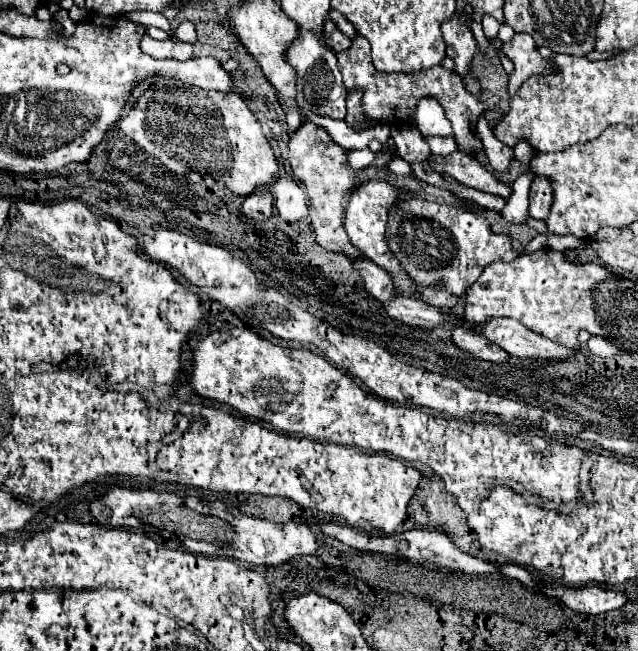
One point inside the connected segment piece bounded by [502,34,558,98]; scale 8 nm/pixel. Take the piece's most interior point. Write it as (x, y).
(522, 51)

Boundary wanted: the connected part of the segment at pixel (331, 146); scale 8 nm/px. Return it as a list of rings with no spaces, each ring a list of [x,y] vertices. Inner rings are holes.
[[[304,122],[290,138],[288,156],[290,156],[290,166],[292,166],[294,176],[300,178],[306,186],[310,226],[312,226],[312,232],[316,236],[316,242],[322,248],[332,250],[332,252],[340,252],[352,260],[366,258],[362,254],[362,250],[358,250],[350,242],[346,228],[344,228],[344,216],[346,216],[344,200],[354,192],[354,188],[358,188],[362,182],[366,182],[366,180],[360,180],[362,170],[354,170],[346,164],[348,150],[344,150],[340,144],[336,144],[324,128],[312,124],[312,122]]]

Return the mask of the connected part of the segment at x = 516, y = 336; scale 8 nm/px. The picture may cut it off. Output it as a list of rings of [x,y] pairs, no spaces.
[[[492,318],[486,324],[474,324],[474,332],[480,332],[484,338],[518,358],[566,360],[570,354],[576,352],[532,332],[514,318]]]

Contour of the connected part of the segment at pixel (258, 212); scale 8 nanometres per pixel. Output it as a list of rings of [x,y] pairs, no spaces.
[[[266,186],[256,188],[244,202],[242,212],[254,220],[266,220],[272,216],[272,194]]]

